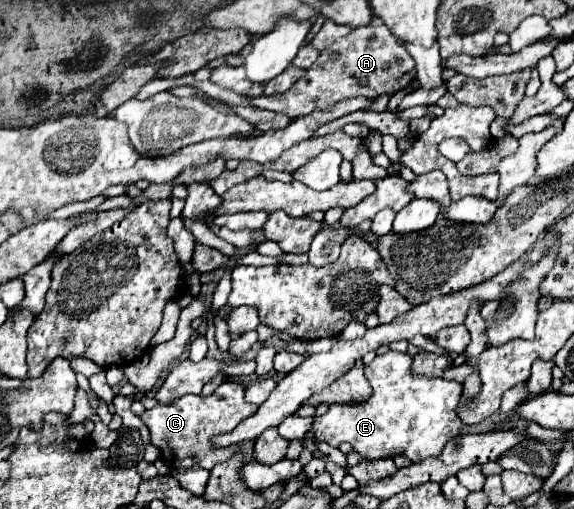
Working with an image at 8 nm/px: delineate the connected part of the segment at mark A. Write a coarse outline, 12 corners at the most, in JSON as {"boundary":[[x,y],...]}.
{"boundary":[[382,23],[352,29],[258,109],[302,117],[392,95],[414,59]]}

